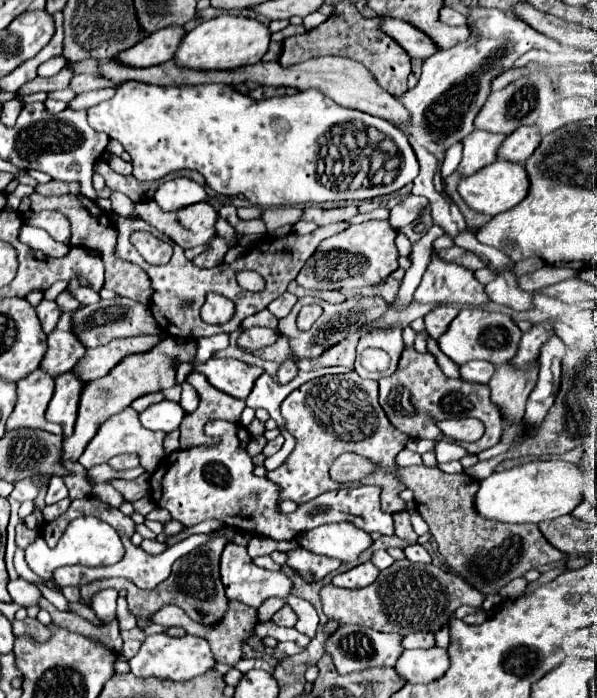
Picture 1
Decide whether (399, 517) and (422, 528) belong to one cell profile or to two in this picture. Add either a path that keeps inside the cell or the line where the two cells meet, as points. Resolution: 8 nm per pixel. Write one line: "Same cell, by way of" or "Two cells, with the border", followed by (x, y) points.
Two cells, with the border (409, 512), (411, 516), (410, 520), (413, 529), (420, 536)

